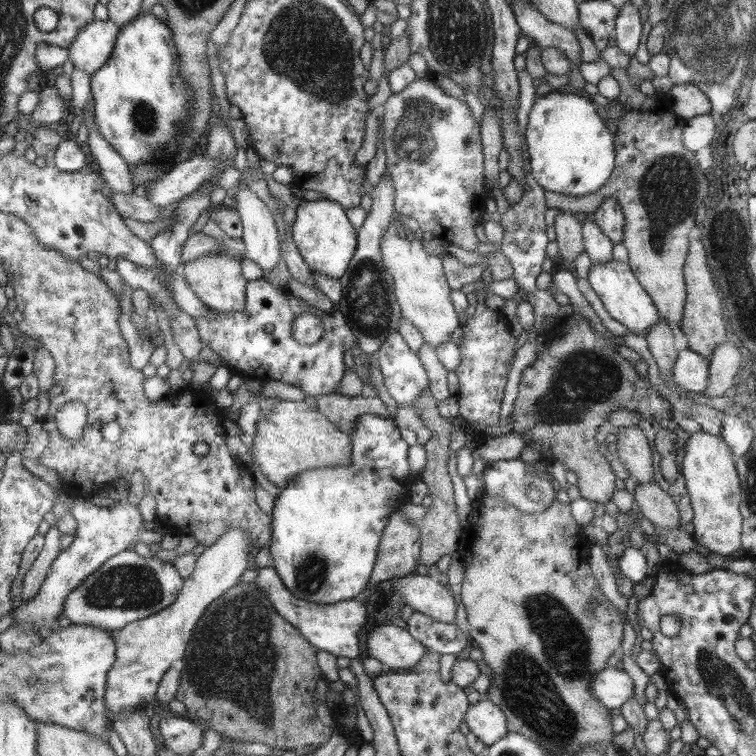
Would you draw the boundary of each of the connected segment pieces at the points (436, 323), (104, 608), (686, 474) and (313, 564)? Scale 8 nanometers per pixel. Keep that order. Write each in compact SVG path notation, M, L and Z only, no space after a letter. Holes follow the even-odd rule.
M391 224L382 236L380 249L386 273L394 279L394 292L402 318L412 322L422 333L425 342L437 348L443 342L450 341L452 332L461 325L451 300L451 288L444 278L442 260L428 254L422 241L419 235L412 242L400 238L396 224Z
M133 550L117 554L102 569L73 590L67 598L65 614L72 624L94 625L113 631L126 628L129 623L145 619L170 606L182 589L182 577L173 563L145 558Z
M704 431L689 433L682 461L682 476L693 508L694 537L711 552L732 556L741 548L743 518L739 511L741 486L735 467L736 456L720 436Z
M361 414L354 421L351 437L349 465L305 470L292 477L290 484L281 490L274 501L275 521L272 522L272 527L275 528L275 534L269 547L272 567L289 589L292 586L292 592L297 597L310 602L332 604L358 598L360 592L364 592L375 570L379 545L390 518L390 508L398 504L398 500L390 498L406 496L406 490L412 484L412 480L408 480L408 444L402 440L392 420L375 414ZM300 574L312 576L314 580L300 582Z

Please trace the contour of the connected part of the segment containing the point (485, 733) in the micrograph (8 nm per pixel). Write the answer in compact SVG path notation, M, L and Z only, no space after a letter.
M480 698L478 702L471 704L467 712L466 724L472 734L476 735L486 747L492 746L500 740L500 737L508 734L504 712L490 699Z

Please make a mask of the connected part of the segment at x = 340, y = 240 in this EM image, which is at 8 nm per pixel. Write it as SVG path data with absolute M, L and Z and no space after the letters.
M328 199L302 201L297 205L296 218L292 225L292 238L302 259L311 272L341 280L356 254L357 230L348 222L339 202Z

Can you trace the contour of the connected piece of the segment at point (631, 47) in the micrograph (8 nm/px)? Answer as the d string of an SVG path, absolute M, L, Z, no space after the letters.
M625 2L617 12L617 20L614 29L616 46L620 50L634 56L640 40L642 40L642 20L640 12L633 2Z

